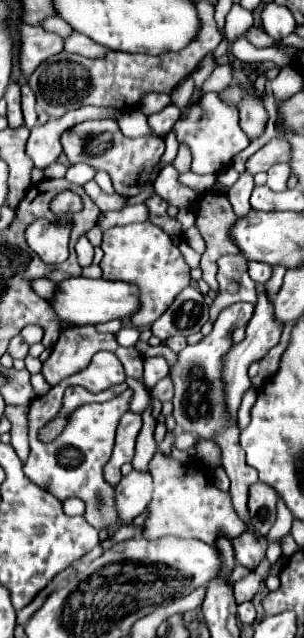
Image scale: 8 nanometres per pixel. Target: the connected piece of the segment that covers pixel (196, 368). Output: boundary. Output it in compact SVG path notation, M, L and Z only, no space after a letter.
M233 303L225 307L219 313L219 319L213 325L213 331L203 337L197 345L187 345L179 353L179 361L175 367L171 367L171 377L175 383L175 395L173 395L173 417L177 421L179 431L187 431L193 435L201 435L201 439L213 439L223 453L223 469L227 477L231 479L231 501L235 511L239 511L239 517L247 523L247 531L255 531L251 527L249 515L247 515L247 487L251 483L257 483L257 471L247 465L243 449L239 447L239 429L237 423L225 425L223 423L223 383L221 383L221 359L231 347L231 333L237 327L245 327L253 315L251 303Z

